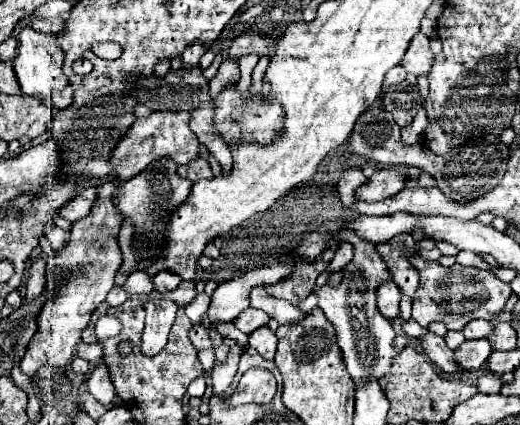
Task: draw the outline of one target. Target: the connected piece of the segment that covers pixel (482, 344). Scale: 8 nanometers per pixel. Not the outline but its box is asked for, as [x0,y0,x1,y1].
[453,339,493,371]

